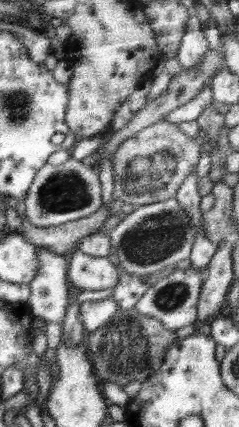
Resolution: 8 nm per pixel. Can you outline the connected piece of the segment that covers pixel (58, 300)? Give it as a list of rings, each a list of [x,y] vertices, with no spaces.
[[[43,247],[38,249],[38,256],[42,260],[41,271],[30,283],[32,312],[37,318],[62,324],[64,334],[64,323],[74,294],[69,288],[70,263],[63,254]]]

